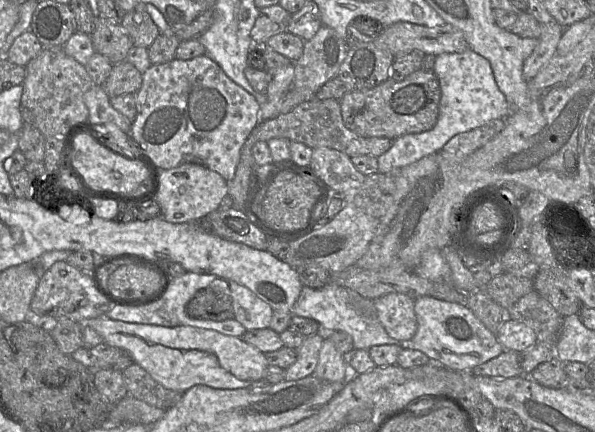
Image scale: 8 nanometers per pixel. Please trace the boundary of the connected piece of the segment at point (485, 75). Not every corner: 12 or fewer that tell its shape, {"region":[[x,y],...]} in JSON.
{"region":[[470,48],[437,55],[435,126],[377,157],[394,173],[510,106],[490,62]]}

